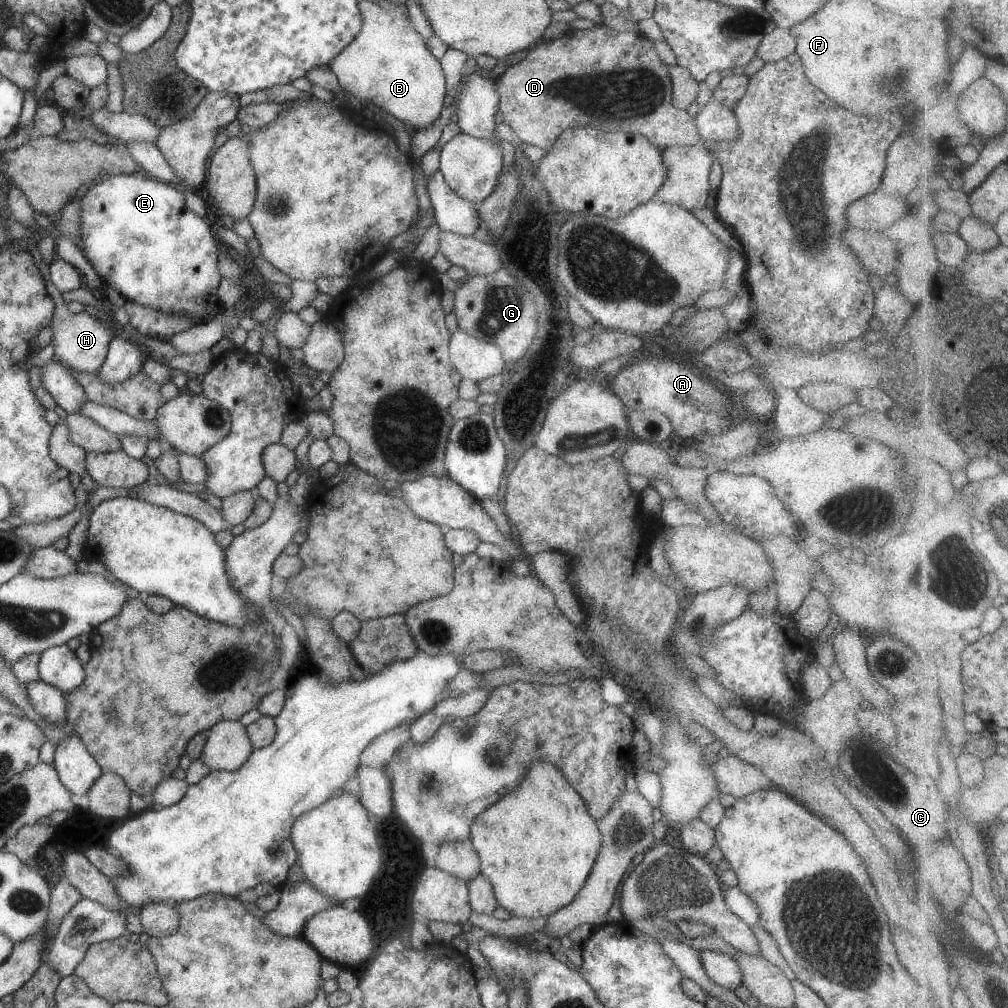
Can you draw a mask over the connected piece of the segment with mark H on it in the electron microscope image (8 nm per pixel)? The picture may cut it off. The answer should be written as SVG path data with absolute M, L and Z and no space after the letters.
M47 282L47 290L49 290L48 295L54 302L54 311L50 320L51 344L54 346L53 356L57 357L61 364L67 365L74 371L97 374L104 361L109 341L112 339L109 335L109 329L105 327L98 315L92 317L84 310L78 313L68 311L66 304L61 299L61 293L53 290L51 282Z

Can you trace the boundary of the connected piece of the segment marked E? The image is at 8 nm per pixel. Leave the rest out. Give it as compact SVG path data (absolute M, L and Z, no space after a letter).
M143 173L119 174L89 185L80 198L80 236L85 256L103 284L119 290L125 301L133 301L164 313L208 321L225 307L217 294L222 279L216 263L217 244L203 220L185 207L183 189Z

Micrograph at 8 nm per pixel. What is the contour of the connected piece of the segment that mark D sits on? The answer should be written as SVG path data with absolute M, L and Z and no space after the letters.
M594 24L589 30L570 29L562 36L555 36L555 39L542 40L539 46L533 48L533 50L530 49L525 58L519 60L516 64L509 65L502 74L493 79L499 95L498 110L502 114L502 122L511 128L514 138L544 151L552 147L553 141L560 132L572 127L591 127L602 131L636 133L644 136L653 146L660 149L679 145L701 145L700 136L696 131L696 121L687 114L685 109L675 108L671 104L672 84L668 66L659 60L651 43L640 33L631 32L631 30L629 32L615 31L603 24Z

